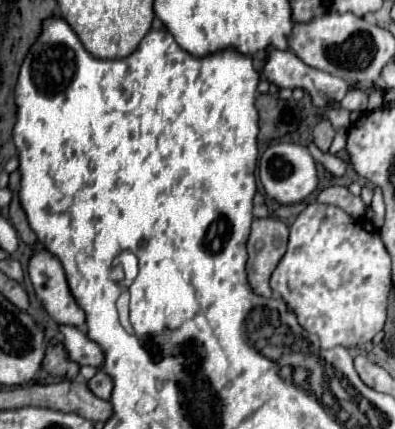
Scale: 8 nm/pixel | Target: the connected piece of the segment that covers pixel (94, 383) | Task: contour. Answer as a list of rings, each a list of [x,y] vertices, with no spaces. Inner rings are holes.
[[[98,369],[96,375],[88,381],[88,389],[100,399],[108,399],[110,391],[112,391],[112,379],[102,369]]]

